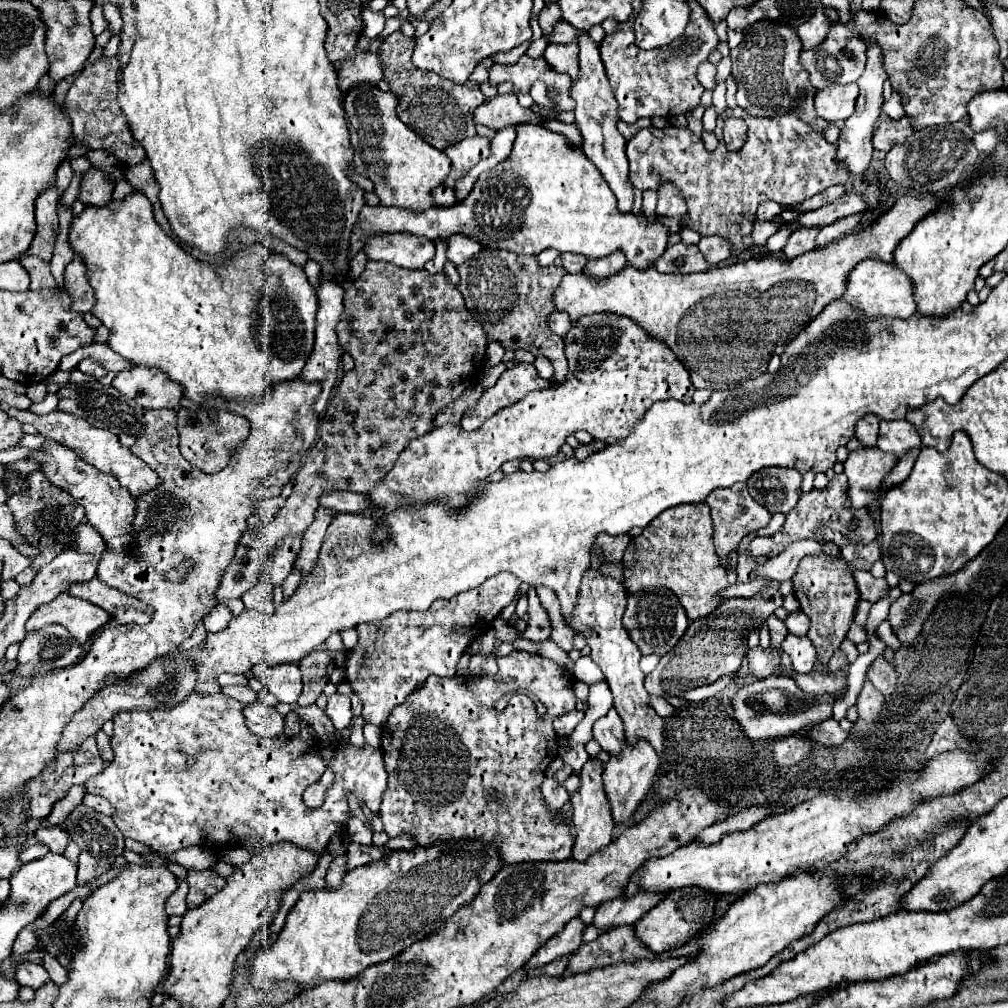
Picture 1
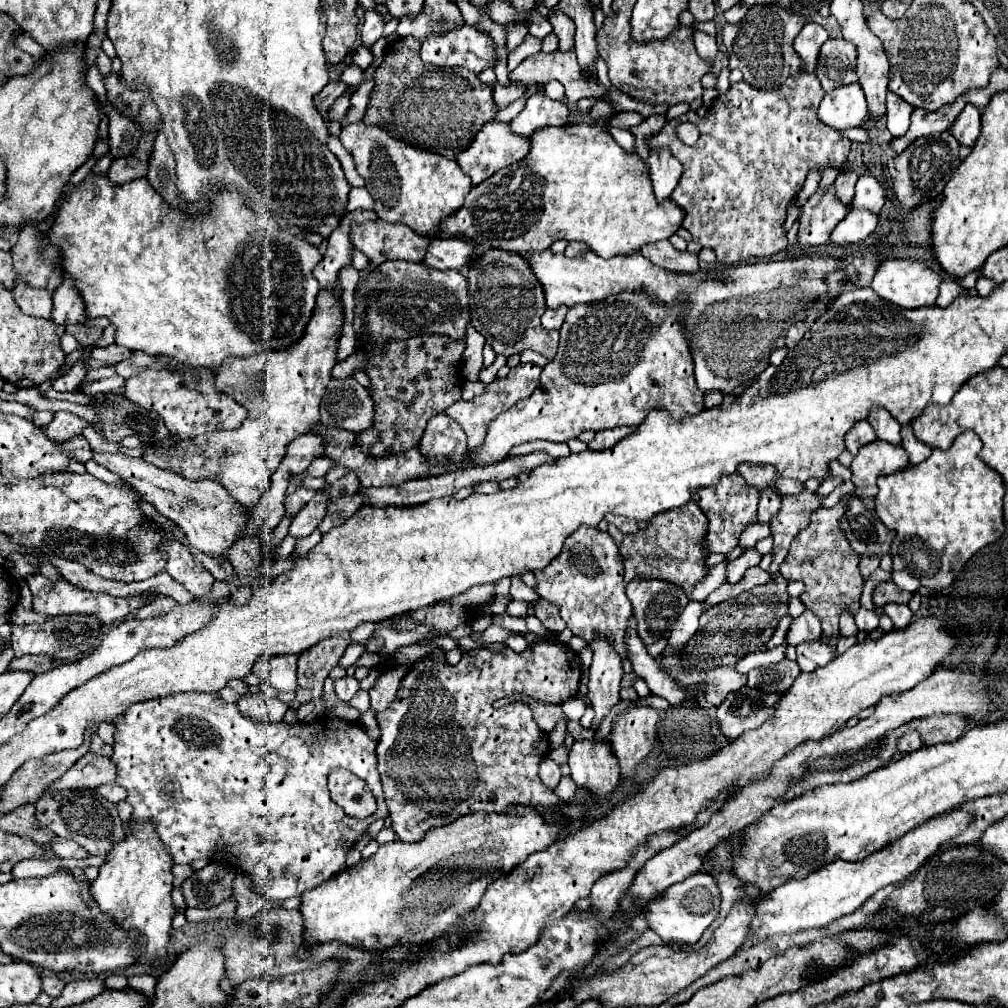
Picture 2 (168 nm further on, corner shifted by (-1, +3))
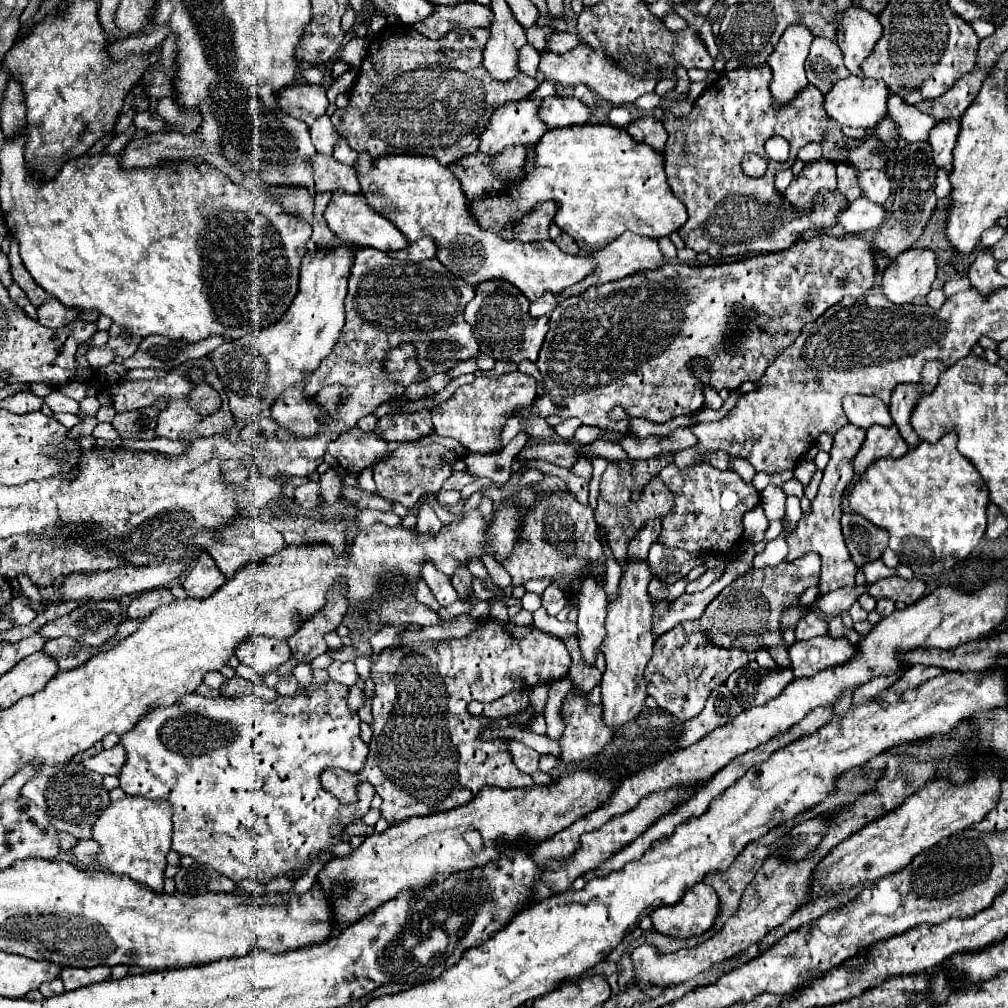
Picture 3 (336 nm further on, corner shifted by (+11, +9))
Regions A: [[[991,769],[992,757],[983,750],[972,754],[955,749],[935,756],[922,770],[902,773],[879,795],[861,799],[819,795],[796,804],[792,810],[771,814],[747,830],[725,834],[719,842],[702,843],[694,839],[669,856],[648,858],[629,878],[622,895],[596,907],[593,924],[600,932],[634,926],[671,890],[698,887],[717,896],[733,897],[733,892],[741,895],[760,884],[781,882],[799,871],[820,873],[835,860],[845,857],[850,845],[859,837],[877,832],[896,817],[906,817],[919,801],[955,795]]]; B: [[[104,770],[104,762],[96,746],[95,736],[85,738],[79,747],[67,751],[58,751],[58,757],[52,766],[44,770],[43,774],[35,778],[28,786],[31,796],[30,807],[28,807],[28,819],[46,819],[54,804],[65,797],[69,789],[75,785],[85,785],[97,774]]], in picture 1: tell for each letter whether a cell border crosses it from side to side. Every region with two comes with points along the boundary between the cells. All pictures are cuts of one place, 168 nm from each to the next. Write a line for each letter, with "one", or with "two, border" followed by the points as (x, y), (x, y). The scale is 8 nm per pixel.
A: two, border (664, 894), (640, 889), (628, 896), (622, 895)
B: one

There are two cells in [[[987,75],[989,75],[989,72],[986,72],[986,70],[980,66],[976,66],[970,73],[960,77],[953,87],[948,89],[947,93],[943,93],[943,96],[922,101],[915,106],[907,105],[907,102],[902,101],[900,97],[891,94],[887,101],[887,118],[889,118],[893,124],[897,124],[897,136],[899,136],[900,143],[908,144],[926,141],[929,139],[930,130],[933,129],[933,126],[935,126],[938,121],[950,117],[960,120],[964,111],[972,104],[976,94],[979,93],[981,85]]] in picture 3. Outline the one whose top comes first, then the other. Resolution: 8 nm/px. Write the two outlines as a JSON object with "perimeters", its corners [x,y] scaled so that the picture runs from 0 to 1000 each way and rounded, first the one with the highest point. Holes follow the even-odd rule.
{"perimeters":[[[[968,65],[962,72],[952,76],[945,86],[940,88],[939,92],[936,92],[936,95],[915,100],[908,105],[911,109],[928,117],[930,121],[942,116],[952,119],[956,110],[971,92],[979,74],[981,71]]],[[[884,93],[880,100],[880,117],[890,123],[893,142],[916,141],[922,138],[923,129],[929,124],[923,116],[907,104],[900,104],[893,96]]]]}

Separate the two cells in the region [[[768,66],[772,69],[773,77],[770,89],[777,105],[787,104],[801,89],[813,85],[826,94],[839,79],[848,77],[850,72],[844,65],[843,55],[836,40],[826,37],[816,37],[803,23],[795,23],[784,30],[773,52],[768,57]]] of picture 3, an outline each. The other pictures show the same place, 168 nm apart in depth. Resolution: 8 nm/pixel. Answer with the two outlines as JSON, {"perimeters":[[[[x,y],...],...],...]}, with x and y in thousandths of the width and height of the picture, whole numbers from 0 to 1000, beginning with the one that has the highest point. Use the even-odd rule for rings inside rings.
{"perimeters":[[[[789,23],[778,30],[767,52],[762,57],[762,65],[767,76],[764,88],[771,104],[781,103],[802,83],[799,61],[809,36],[801,25]]],[[[813,36],[806,40],[799,61],[799,71],[802,83],[813,88],[816,93],[825,88],[832,78],[844,74],[837,64],[836,55],[829,40]]]]}

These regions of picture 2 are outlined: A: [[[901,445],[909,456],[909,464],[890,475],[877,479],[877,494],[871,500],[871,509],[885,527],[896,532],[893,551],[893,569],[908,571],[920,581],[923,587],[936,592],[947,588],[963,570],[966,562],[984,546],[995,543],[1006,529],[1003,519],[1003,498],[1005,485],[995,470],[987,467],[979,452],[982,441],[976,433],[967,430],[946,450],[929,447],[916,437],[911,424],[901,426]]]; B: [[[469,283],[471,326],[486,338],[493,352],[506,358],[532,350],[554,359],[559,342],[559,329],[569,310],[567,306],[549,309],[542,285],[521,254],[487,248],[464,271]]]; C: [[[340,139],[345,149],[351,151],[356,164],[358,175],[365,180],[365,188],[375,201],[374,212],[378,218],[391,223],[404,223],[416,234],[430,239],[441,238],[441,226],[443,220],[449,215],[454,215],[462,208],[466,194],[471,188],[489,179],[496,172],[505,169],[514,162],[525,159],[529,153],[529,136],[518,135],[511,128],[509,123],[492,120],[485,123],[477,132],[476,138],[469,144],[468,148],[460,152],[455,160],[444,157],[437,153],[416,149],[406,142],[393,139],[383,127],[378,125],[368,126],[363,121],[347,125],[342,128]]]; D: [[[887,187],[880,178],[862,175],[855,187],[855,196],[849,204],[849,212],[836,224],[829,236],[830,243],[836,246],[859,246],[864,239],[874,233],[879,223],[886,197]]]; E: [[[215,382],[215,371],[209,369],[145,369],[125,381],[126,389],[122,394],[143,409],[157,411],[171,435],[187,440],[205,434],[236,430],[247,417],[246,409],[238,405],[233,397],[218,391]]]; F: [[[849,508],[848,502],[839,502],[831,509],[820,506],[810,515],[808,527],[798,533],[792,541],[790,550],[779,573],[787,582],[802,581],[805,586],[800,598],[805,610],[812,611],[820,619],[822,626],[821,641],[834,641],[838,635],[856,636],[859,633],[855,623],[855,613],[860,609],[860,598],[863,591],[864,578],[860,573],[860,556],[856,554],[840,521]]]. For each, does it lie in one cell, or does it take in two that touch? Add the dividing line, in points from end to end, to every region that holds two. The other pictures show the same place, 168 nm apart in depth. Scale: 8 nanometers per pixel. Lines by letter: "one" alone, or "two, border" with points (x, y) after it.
A: two, border (933, 448), (921, 462), (909, 464)
B: two, border (546, 307), (540, 317), (540, 323), (547, 329), (558, 330)
C: two, border (455, 159), (459, 168), (468, 176), (472, 186)
D: two, border (849, 210), (866, 209), (879, 214)
E: one
F: two, border (854, 614), (845, 609), (839, 615), (839, 634)

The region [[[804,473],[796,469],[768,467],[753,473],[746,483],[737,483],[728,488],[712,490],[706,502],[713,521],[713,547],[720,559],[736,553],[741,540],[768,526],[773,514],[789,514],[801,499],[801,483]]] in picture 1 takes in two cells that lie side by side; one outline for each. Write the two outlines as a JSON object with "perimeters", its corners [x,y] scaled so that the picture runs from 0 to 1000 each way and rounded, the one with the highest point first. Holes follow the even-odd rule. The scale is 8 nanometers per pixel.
{"perimeters":[[[[762,463],[752,466],[741,475],[746,494],[767,510],[783,510],[795,495],[798,469],[790,465]]],[[[731,479],[722,484],[706,486],[698,496],[706,512],[707,517],[707,543],[714,555],[725,553],[726,549],[730,549],[735,536],[751,528],[757,523],[762,522],[766,510],[754,502],[749,495],[746,494],[741,485],[740,479]]]]}

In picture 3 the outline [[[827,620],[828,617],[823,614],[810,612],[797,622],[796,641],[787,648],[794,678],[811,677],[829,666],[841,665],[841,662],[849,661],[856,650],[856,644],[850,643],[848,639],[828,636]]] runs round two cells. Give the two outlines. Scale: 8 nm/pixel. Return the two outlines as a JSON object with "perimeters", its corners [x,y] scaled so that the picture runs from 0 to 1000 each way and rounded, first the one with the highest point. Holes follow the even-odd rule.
{"perimeters":[[[[804,607],[791,617],[789,623],[790,636],[802,636],[807,632],[818,631],[821,629],[821,612],[810,607]]],[[[820,630],[807,632],[802,636],[789,636],[781,643],[788,673],[805,672],[822,661],[842,656],[849,639],[841,634]]]]}

